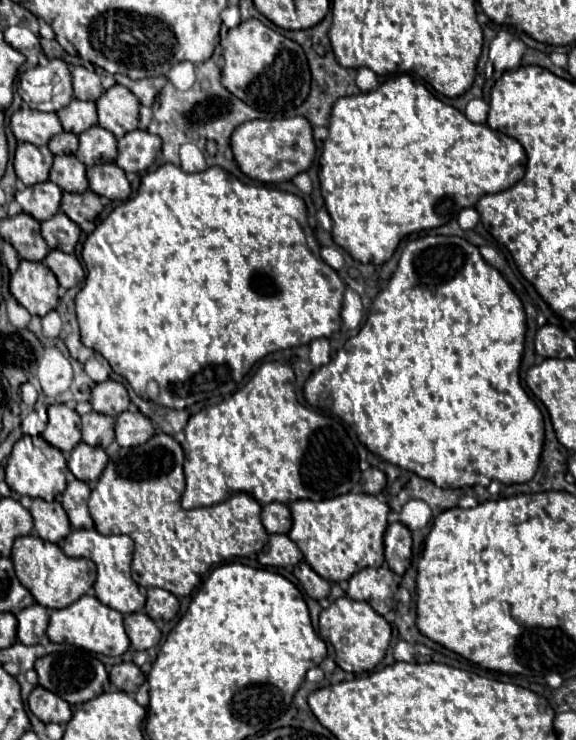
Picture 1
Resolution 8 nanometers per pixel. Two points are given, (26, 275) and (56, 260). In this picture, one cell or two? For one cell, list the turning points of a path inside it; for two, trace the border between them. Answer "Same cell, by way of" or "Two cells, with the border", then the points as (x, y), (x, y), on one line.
Two cells, with the border (43, 262), (52, 270), (52, 273), (54, 273), (54, 275), (56, 276), (56, 279), (59, 283), (59, 288), (61, 290)

